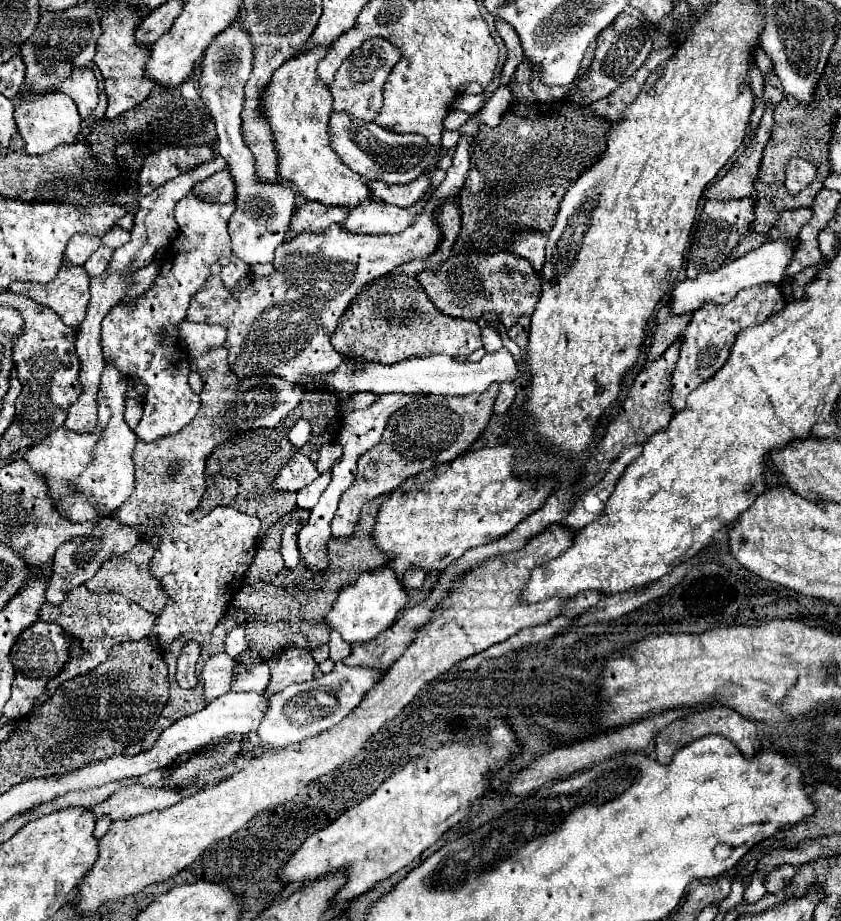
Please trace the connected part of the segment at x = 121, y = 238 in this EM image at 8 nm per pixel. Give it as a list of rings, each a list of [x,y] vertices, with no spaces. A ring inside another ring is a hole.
[[[113,227],[109,229],[103,237],[101,237],[101,243],[109,249],[119,249],[121,245],[125,245],[129,241],[129,231],[121,229],[121,227]]]

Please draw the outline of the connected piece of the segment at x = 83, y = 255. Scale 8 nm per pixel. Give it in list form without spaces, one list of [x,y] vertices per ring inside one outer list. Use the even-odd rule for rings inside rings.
[[[73,235],[69,245],[67,245],[67,259],[73,263],[73,265],[83,265],[89,255],[93,255],[93,251],[97,251],[99,247],[99,239],[93,237],[93,235]]]

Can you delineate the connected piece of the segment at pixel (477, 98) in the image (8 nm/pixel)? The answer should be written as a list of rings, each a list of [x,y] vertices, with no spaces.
[[[459,95],[459,99],[455,99],[451,103],[451,109],[461,109],[469,115],[477,113],[483,105],[483,95]]]

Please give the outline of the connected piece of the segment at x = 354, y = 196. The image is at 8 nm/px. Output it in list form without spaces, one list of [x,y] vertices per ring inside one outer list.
[[[315,47],[289,61],[285,61],[269,81],[261,95],[261,111],[271,125],[271,133],[277,149],[277,169],[283,181],[295,185],[295,189],[309,201],[323,205],[357,207],[371,199],[367,183],[351,171],[337,153],[329,147],[327,121],[331,115],[329,87],[317,79],[317,65],[325,57],[327,47]]]

